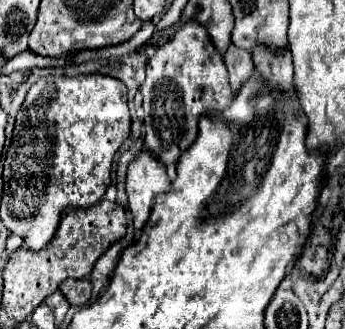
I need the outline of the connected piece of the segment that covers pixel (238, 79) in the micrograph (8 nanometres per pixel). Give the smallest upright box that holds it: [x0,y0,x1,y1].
[223,45,255,93]

